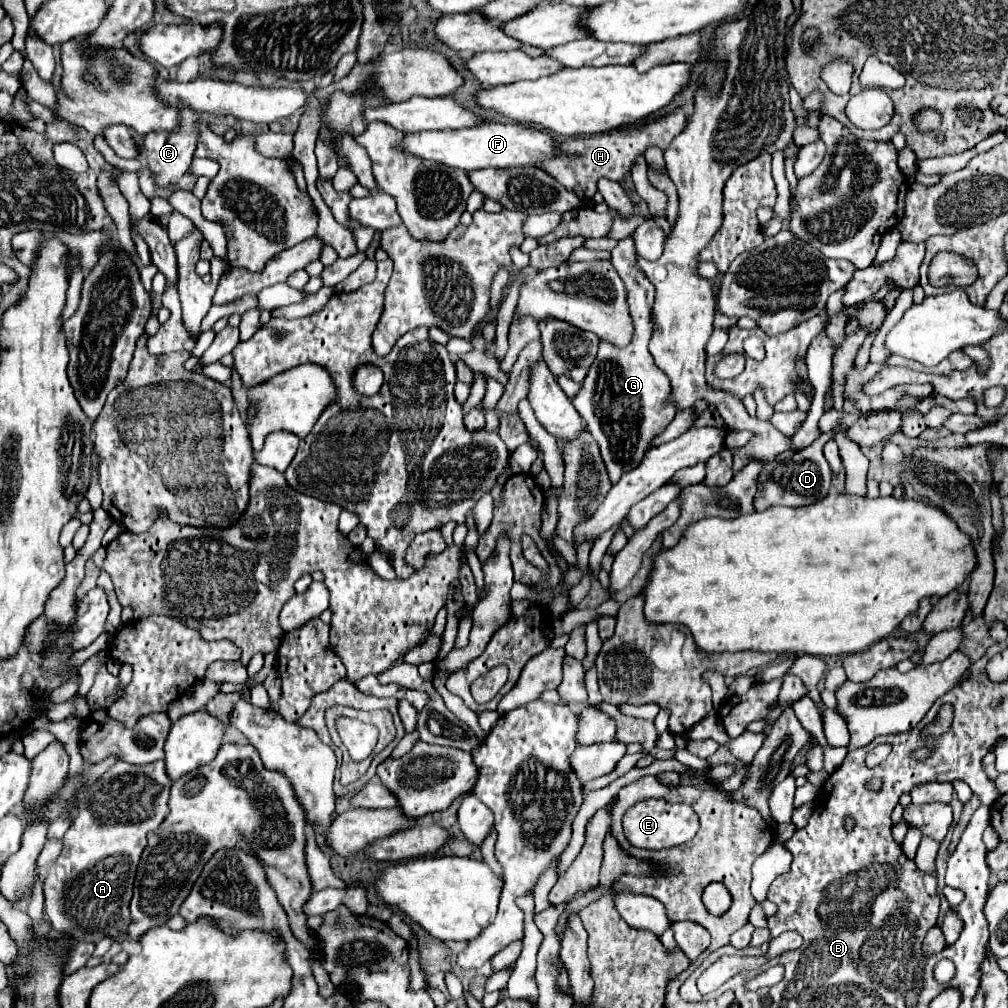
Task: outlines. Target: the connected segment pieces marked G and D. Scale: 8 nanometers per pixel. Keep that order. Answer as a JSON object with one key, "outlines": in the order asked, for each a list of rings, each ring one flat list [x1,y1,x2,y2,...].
{"outlines":[[[623,238,617,242,617,246,611,250,611,262,629,292,629,310,635,322,633,342,623,350,601,342,599,352,583,380,583,386,571,402,587,422,591,436,597,440,609,480,611,484,615,484,625,472,641,464,645,452,651,448,653,438,669,426,669,422,677,414,677,408,671,404,671,384,667,374,655,366,653,356,647,350,653,328,651,306,655,288,645,272,639,270,631,238]],[[821,434,811,446,805,450,799,450,791,456,791,460,773,460,769,464,763,464,759,476,757,476,757,496,753,500,753,506,757,512,769,508,769,506,809,506,819,500,823,500,831,486,831,468,823,456,823,444,829,440,827,434]]]}

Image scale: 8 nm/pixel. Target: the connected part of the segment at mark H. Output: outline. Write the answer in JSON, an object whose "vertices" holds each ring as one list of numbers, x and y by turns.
{"vertices":[[675,110,673,114,665,116,663,120,651,122,651,124,635,124,629,128,613,130,601,136,589,136,589,138,569,138,563,142,561,156,547,160,545,164,537,164,537,168,545,168,555,180,561,180,565,188,577,192,583,200,591,200,591,196,597,190,599,178,609,178,621,182,627,174,631,174,631,168,635,166,635,160,647,152,647,148,657,146,661,150,667,150,671,140,679,136,687,126,687,118,681,110]]}

